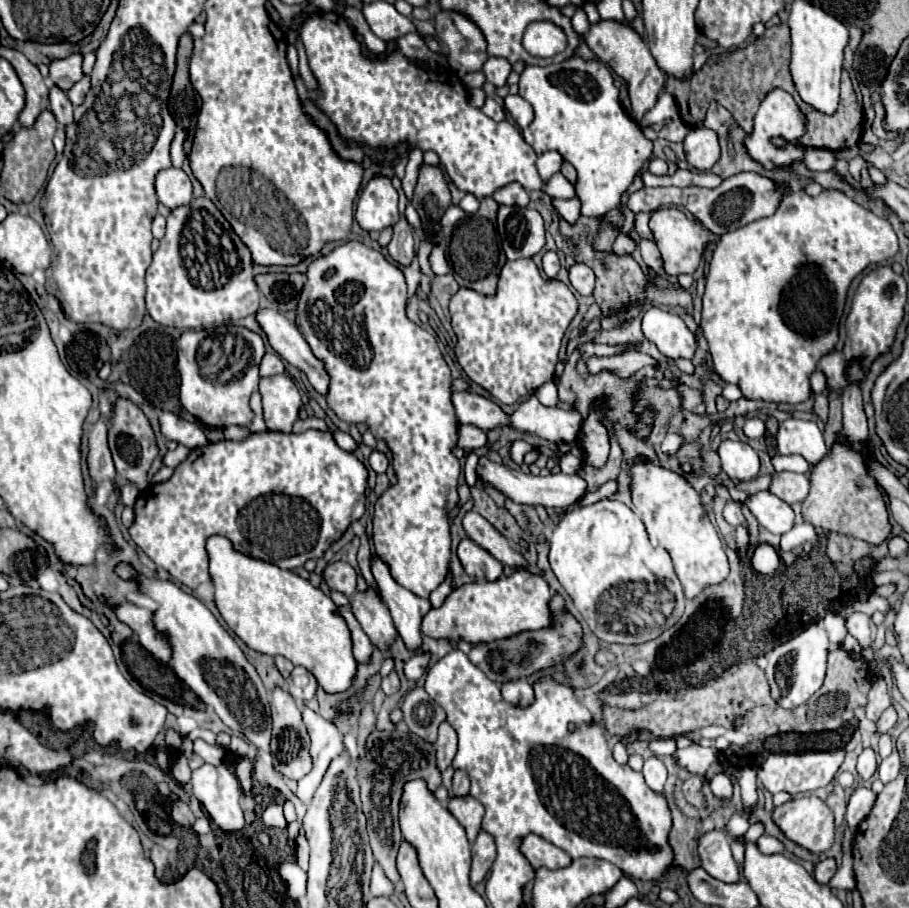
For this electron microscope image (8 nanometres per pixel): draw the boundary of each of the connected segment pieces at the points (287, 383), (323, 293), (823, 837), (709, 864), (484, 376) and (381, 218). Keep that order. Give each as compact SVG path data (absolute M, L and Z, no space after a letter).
M280 374L260 380L260 394L264 406L264 422L268 430L292 432L292 424L298 420L302 400L294 382Z
M346 242L342 246L338 246L336 250L332 250L328 256L322 256L322 258L316 258L310 266L308 266L308 282L304 286L304 292L300 296L300 302L298 302L298 316L296 316L296 326L298 330L302 332L304 340L308 342L310 350L314 352L314 356L318 360L324 362L324 368L330 376L330 388L326 392L326 400L328 400L328 406L336 412L336 416L340 420L346 420L346 422L352 422L352 424L366 424L370 428L370 432L374 434L374 438L378 440L384 440L392 452L392 466L394 466L394 472L396 472L396 478L398 482L394 486L390 486L376 502L376 514L374 514L374 532L372 532L372 542L374 542L374 548L376 548L376 554L378 558L388 564L390 568L390 574L392 578L404 586L406 590L414 592L416 596L420 598L428 598L432 590L436 590L448 576L448 568L450 568L450 556L452 556L452 538L450 538L450 516L448 516L448 510L454 508L458 504L458 492L456 492L456 486L458 486L458 476L460 476L460 462L458 458L454 456L454 448L456 448L456 442L458 442L458 420L456 420L456 412L454 412L454 406L452 406L452 376L450 376L450 368L438 348L438 342L436 338L426 332L424 328L420 328L418 324L410 322L406 318L406 282L404 282L404 276L402 276L402 270L386 260L378 250L374 248L368 248L364 246L362 242Z
M800 796L774 808L774 822L810 852L826 852L834 844L834 814L818 796Z
M710 830L700 836L698 856L710 876L722 882L738 882L740 874L730 852L730 838L722 830Z
M532 258L506 262L500 272L500 282L494 296L484 296L474 290L460 288L456 296L450 300L452 328L458 340L454 354L472 382L480 384L502 404L514 404L524 396L536 392L544 382L554 378L558 350L576 312L578 300L572 294L572 290L560 280L544 280Z
M378 176L368 182L358 198L356 220L366 232L382 232L400 220L398 192L388 178Z

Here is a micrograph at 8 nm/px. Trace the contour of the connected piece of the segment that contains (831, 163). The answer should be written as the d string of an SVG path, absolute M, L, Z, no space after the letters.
M808 148L806 166L816 172L832 172L836 168L836 156L826 148Z

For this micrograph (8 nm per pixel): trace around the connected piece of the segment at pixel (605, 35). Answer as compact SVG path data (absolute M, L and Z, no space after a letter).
M602 20L602 22L594 24L594 26L590 26L590 32L584 36L584 42L588 44L588 48L602 62L606 62L620 78L626 80L626 88L628 88L628 96L630 96L630 102L632 102L634 120L640 120L650 108L654 108L660 92L664 90L666 76L656 66L646 42L628 24Z

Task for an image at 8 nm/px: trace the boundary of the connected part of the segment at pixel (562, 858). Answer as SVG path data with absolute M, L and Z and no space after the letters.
M528 834L522 840L522 852L524 856L530 860L530 864L534 866L534 870L538 870L540 866L546 868L566 868L572 864L572 858L558 846L550 844L548 840L536 836L536 834Z

